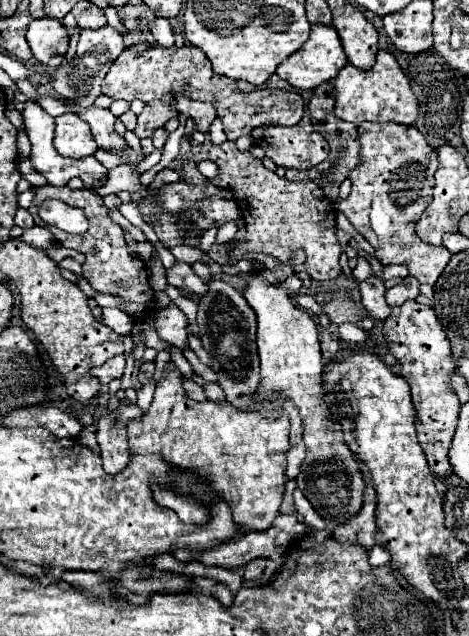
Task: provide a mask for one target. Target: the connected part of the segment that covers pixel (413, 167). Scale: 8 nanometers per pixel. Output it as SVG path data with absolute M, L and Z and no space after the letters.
M395 122L359 124L359 144L359 168L349 172L349 180L353 182L351 194L345 200L337 200L337 210L341 210L355 230L375 248L375 256L381 264L405 264L409 276L433 286L453 254L443 246L419 240L415 224L419 214L433 200L433 174L439 166L437 150L427 144L425 136L415 126Z

